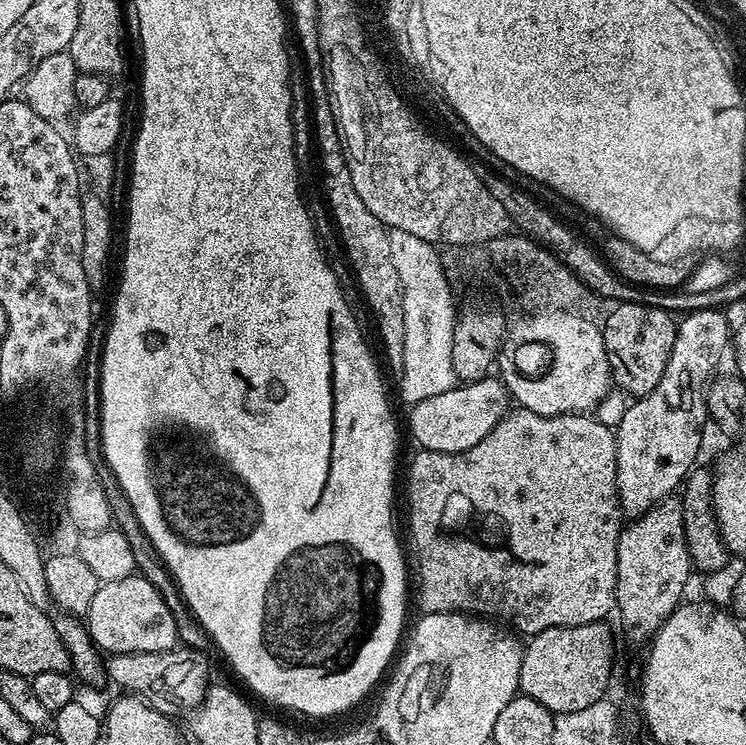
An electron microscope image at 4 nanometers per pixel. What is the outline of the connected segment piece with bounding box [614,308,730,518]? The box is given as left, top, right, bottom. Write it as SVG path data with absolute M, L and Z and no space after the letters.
M718 308L689 312L676 325L676 341L670 350L662 382L650 390L650 394L631 401L632 405L620 416L620 425L615 425L616 453L616 489L620 495L620 511L625 517L635 518L650 510L655 504L667 500L676 487L685 483L686 477L693 471L692 463L700 452L700 431L704 423L709 423L708 386L714 373L720 367L724 351L730 348L730 328L725 313Z

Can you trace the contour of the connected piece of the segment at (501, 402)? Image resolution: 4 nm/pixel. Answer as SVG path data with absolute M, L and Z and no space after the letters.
M499 379L473 380L411 405L408 428L423 451L465 452L470 450L470 446L478 446L478 442L482 442L482 438L486 438L486 434L498 426L509 408L508 389Z

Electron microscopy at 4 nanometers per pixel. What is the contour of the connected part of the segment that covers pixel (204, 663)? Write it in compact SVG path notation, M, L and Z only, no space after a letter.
M177 646L170 652L117 652L106 660L108 679L125 693L139 696L145 704L164 716L175 717L176 708L191 713L208 693L208 659L203 652Z

